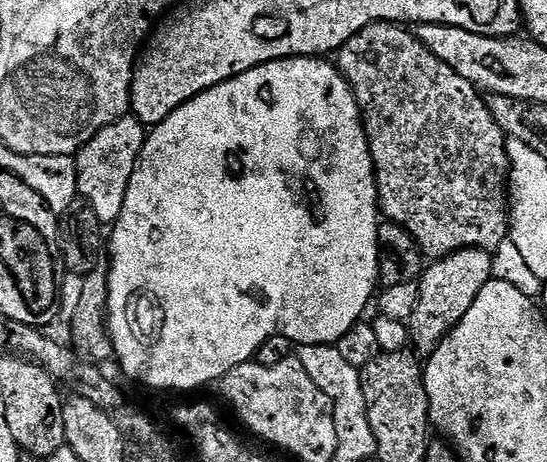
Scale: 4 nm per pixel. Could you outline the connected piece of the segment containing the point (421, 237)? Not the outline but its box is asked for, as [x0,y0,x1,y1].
[336,23,510,260]

